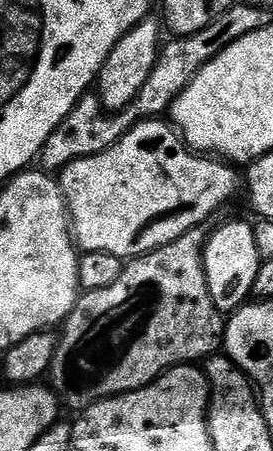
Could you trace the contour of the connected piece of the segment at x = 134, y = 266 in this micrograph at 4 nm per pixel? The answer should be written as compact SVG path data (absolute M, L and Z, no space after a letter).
M203 226L189 230L181 238L169 242L169 246L161 246L147 256L137 256L130 262L124 263L121 278L117 278L117 282L113 282L113 286L105 286L105 290L93 290L80 295L78 302L75 303L75 309L62 325L63 337L61 335L58 337L55 357L49 373L50 387L54 389L66 407L68 404L69 407L75 408L74 410L82 410L97 400L105 400L109 396L119 396L122 392L132 392L147 384L152 384L171 368L180 364L206 361L220 351L225 331L225 316L213 302L213 298L209 294L209 282L205 278L203 248L207 245L208 235L208 229Z

